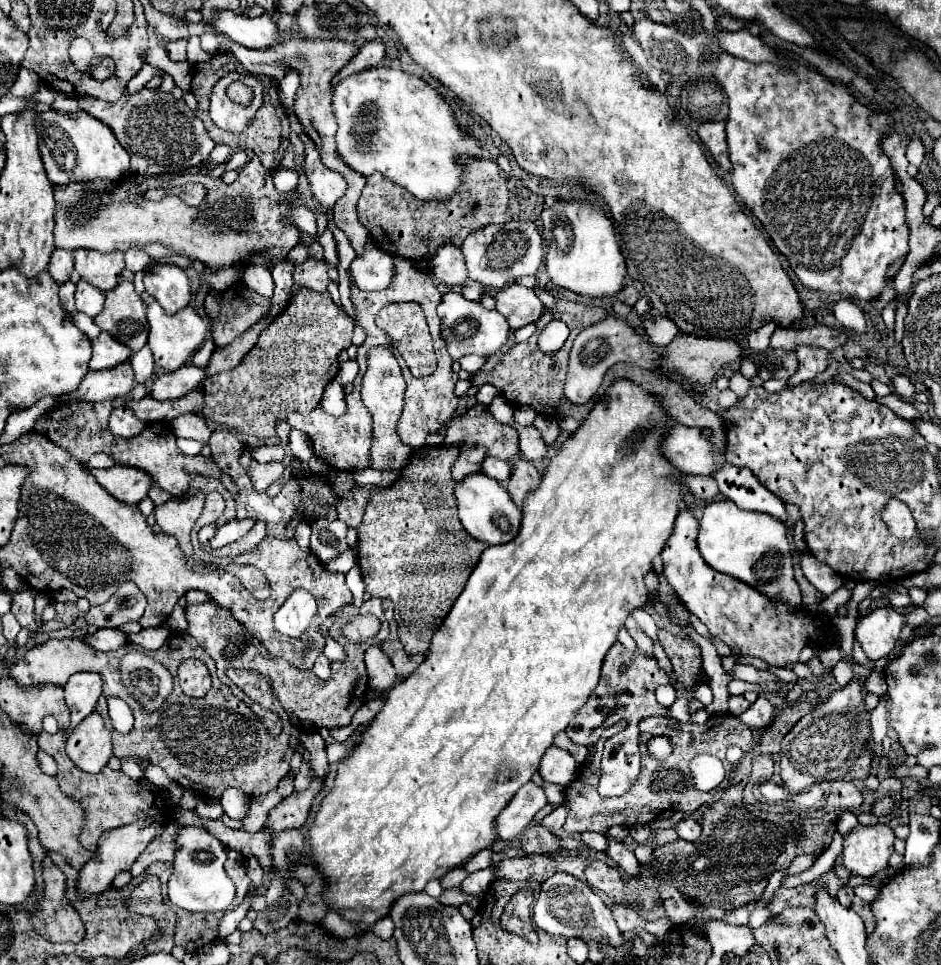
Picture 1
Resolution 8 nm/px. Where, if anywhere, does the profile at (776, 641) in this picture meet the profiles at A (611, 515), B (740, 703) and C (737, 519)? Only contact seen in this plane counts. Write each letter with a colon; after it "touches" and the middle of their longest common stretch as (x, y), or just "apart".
A: touches (672, 530)
B: apart
C: touches (737, 577)

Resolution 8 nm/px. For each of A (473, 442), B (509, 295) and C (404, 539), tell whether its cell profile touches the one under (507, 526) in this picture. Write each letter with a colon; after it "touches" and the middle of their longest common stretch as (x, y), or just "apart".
A: touches (467, 475)
B: apart
C: touches (460, 520)

